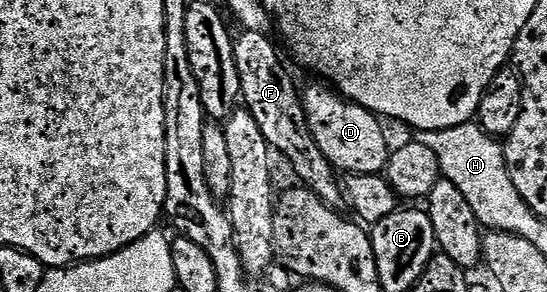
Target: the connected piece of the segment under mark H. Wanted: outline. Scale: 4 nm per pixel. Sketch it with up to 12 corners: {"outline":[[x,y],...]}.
{"outline":[[478,123],[417,140],[484,229],[520,231],[503,144]]}

